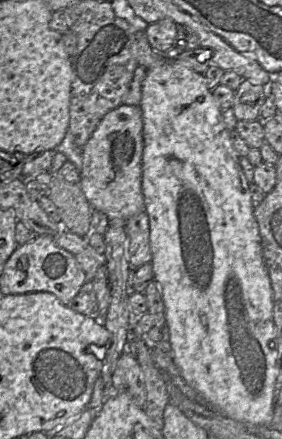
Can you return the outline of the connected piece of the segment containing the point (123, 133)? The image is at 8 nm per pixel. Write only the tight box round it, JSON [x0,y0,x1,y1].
[79,105,145,221]

